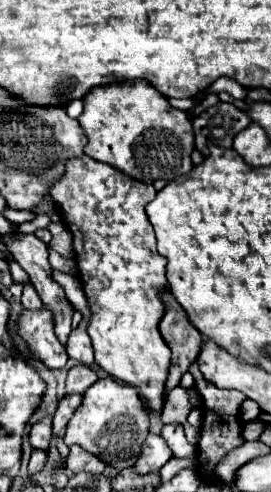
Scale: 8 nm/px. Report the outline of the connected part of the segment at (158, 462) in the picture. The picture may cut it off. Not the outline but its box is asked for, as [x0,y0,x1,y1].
[134,434,172,474]

